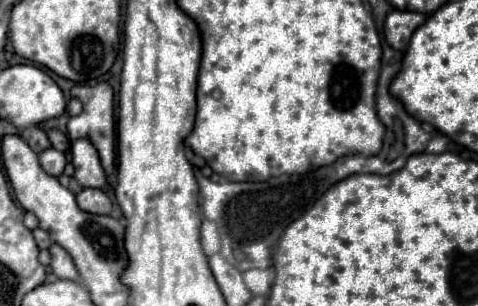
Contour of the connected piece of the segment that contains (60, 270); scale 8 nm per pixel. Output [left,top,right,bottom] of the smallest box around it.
[49,243,79,281]

